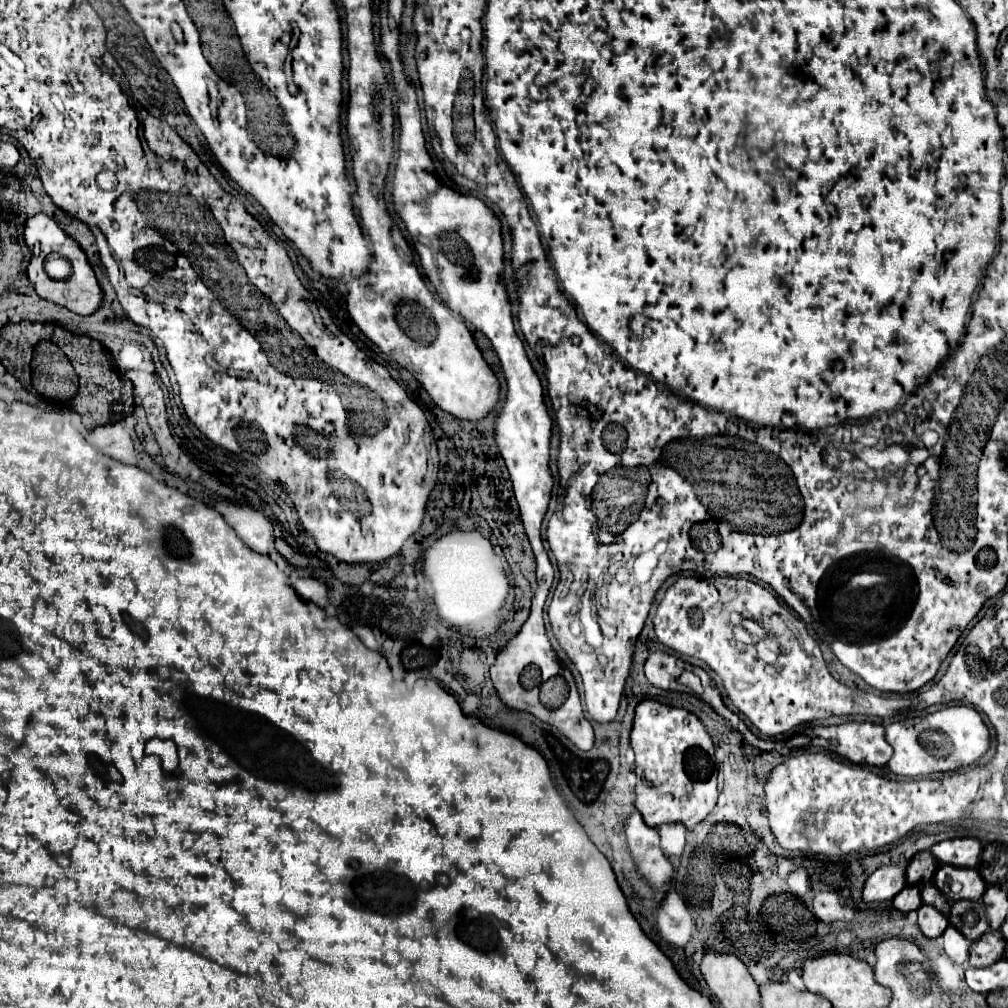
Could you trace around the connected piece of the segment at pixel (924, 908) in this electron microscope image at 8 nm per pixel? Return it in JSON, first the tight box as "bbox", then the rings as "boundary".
{"bbox":[918,904,948,938],"boundary":[[[922,904],[918,908],[918,926],[924,932],[924,936],[938,938],[946,930],[948,918],[942,912],[938,912],[936,908],[932,908],[928,904]]]}

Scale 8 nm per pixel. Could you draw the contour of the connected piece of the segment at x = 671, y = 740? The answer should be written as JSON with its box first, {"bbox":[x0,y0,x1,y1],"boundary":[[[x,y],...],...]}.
{"bbox":[630,700,718,830],"boundary":[[[654,700],[636,706],[630,732],[630,744],[636,754],[636,810],[648,826],[680,822],[694,830],[718,800],[714,744],[702,722],[682,708],[670,708]]]}

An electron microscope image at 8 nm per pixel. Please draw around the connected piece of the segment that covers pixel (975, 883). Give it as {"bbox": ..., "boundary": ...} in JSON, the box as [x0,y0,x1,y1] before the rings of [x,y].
{"bbox":[934,864,986,902],"boundary":[[[942,864],[936,874],[934,874],[934,884],[950,902],[956,900],[980,900],[986,882],[982,880],[980,872],[976,868],[958,868],[958,866],[948,866]]]}

